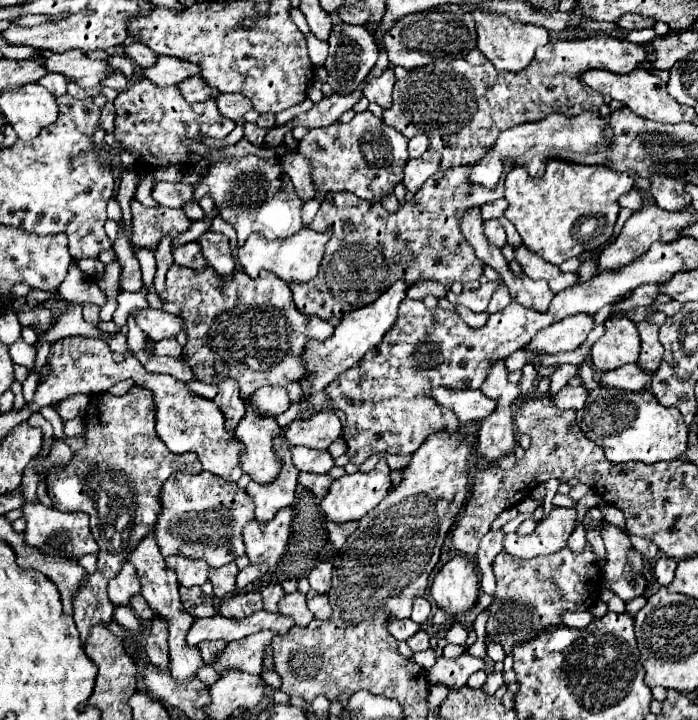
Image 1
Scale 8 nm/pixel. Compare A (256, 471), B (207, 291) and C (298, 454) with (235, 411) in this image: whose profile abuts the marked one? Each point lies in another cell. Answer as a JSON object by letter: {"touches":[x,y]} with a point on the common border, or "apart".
{"A":{"touches":[240,419]},"B":{"touches":[238,386]},"C":"apart"}

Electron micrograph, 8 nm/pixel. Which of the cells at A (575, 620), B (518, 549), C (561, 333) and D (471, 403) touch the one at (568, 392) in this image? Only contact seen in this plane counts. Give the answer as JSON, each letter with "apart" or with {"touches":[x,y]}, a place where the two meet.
{"A":"apart","B":"apart","C":"apart","D":"apart"}

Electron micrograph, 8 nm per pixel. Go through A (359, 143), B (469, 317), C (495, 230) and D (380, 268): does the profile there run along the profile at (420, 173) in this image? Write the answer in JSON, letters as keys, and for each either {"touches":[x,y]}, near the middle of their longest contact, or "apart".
{"A":{"touches":[403,170]},"B":"apart","C":"apart","D":{"touches":[426,181]}}

